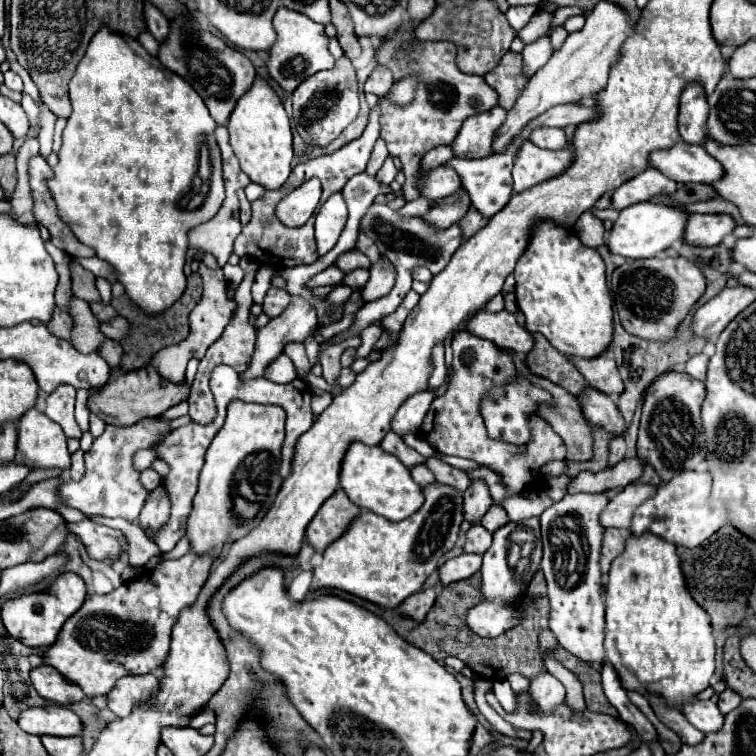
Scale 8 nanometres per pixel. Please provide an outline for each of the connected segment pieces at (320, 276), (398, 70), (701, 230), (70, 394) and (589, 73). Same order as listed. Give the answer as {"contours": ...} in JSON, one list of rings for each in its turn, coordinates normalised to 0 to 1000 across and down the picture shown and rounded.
{"contours":[[[[438,351],[429,358],[417,364],[407,374],[409,381],[447,377],[454,370],[455,361],[443,351]]],[[[546,38],[517,41],[515,49],[504,54],[496,65],[499,86],[509,86],[520,97],[520,110],[536,102],[552,102],[549,128],[541,139],[525,139],[517,134],[517,120],[504,128],[504,184],[512,189],[515,205],[530,210],[530,224],[538,234],[533,242],[533,255],[538,266],[552,263],[557,255],[552,250],[552,226],[557,208],[581,194],[594,192],[612,160],[623,152],[647,147],[657,139],[657,123],[642,110],[639,102],[615,99],[602,86],[604,65],[594,54],[554,54]]],[[[911,284],[911,300],[906,300],[906,321],[917,327],[943,327],[967,311],[972,292],[964,284]]],[[[83,509],[62,522],[60,549],[65,549],[73,560],[78,560],[89,578],[107,581],[110,570],[99,557],[97,541],[99,541],[99,515],[94,509]]],[[[795,1],[779,17],[774,36],[766,44],[755,44],[745,57],[745,62],[734,67],[729,78],[700,104],[679,144],[671,147],[668,168],[663,168],[663,173],[657,173],[652,184],[652,202],[665,200],[684,179],[689,179],[689,173],[697,168],[700,160],[705,160],[724,144],[739,136],[766,136],[774,131],[787,134],[790,126],[800,118],[806,86],[819,75],[819,62],[832,46],[837,46],[837,41],[840,33],[832,30],[832,22],[827,20],[827,15],[821,15],[819,7]]]]}

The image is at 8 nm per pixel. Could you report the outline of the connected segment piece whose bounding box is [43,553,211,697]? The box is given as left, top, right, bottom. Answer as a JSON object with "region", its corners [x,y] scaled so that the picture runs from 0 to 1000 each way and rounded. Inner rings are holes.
{"region":[[[247,731],[231,742],[213,742],[187,766],[163,771],[142,787],[115,790],[110,803],[89,819],[75,848],[57,861],[60,877],[102,903],[115,922],[142,919],[163,893],[205,890],[224,866],[226,829],[234,813],[261,792],[276,755],[276,734]],[[160,872],[168,872],[168,885]]]}

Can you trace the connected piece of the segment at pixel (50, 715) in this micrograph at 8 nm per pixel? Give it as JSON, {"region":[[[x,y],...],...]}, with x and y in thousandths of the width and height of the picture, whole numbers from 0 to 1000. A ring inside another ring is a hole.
{"region":[[[60,933],[60,935],[41,935],[33,938],[25,951],[25,962],[33,970],[44,972],[75,972],[75,975],[94,975],[107,970],[107,951],[97,946],[89,935],[81,933]]]}

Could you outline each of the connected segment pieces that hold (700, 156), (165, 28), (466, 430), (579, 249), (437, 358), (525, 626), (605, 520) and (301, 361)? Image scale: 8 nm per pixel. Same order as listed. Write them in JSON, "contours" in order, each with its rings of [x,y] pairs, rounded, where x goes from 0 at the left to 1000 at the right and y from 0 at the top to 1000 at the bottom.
{"contours":[[[[906,187],[880,200],[864,200],[858,205],[858,221],[874,226],[893,242],[935,242],[954,237],[954,218],[930,200],[927,192],[911,192]]],[[[192,4],[192,25],[194,25],[194,38],[197,38],[197,44],[200,44],[210,57],[216,57],[218,49],[221,49],[221,44],[224,44],[224,28],[218,25],[218,20],[216,20],[208,9],[202,9],[200,4]]],[[[607,438],[599,446],[597,454],[599,462],[599,499],[594,504],[594,512],[589,522],[578,525],[570,533],[570,541],[562,549],[562,557],[554,567],[554,575],[578,597],[589,602],[602,602],[612,607],[623,607],[639,618],[652,620],[668,636],[668,644],[673,644],[673,652],[689,652],[694,647],[713,647],[718,644],[718,628],[716,618],[726,610],[745,610],[747,607],[747,589],[742,578],[729,567],[729,562],[721,554],[705,552],[702,554],[702,586],[697,586],[697,599],[687,599],[684,589],[668,586],[668,583],[652,583],[647,581],[642,570],[642,560],[634,546],[636,525],[644,515],[673,507],[681,493],[679,472],[657,459],[652,451],[636,448],[623,443],[620,438]]],[[[710,295],[705,300],[705,316],[697,332],[684,345],[681,353],[681,390],[684,406],[694,414],[694,433],[702,440],[716,440],[726,454],[747,472],[761,470],[769,475],[787,475],[811,451],[811,409],[808,390],[800,374],[800,348],[787,329],[774,327],[753,300],[739,300],[734,295]]],[[[578,454],[578,459],[573,459],[573,491],[570,491],[567,507],[562,512],[565,517],[573,517],[573,515],[578,515],[581,509],[589,507],[589,478],[586,478],[586,470],[589,470],[586,454]]],[[[710,755],[694,790],[689,792],[689,798],[692,798],[689,803],[697,811],[697,816],[689,821],[689,827],[684,827],[684,829],[673,832],[671,837],[652,843],[652,845],[634,843],[615,827],[615,808],[620,808],[628,798],[639,795],[634,776],[636,776],[636,761],[626,761],[623,766],[612,766],[612,769],[589,774],[586,782],[578,787],[575,800],[565,811],[562,821],[554,824],[546,835],[541,835],[536,840],[536,845],[541,851],[546,851],[549,856],[565,861],[578,874],[586,874],[594,866],[610,872],[618,882],[626,885],[628,896],[647,898],[647,901],[665,901],[673,890],[689,890],[697,898],[718,890],[721,882],[718,882],[713,853],[710,853],[713,835],[726,829],[726,792],[721,787],[724,779],[721,779],[718,758]]],[[[848,639],[829,642],[816,657],[811,657],[806,663],[806,671],[800,671],[800,676],[795,679],[795,697],[800,697],[800,700],[832,697],[840,671],[864,655],[866,655],[866,644],[861,644],[861,642],[848,642]]],[[[382,454],[382,456],[377,459],[377,467],[380,467],[382,475],[390,480],[396,499],[401,499],[401,496],[411,488],[411,483],[409,483],[409,478],[406,478],[406,470],[403,470],[401,454]]]]}

